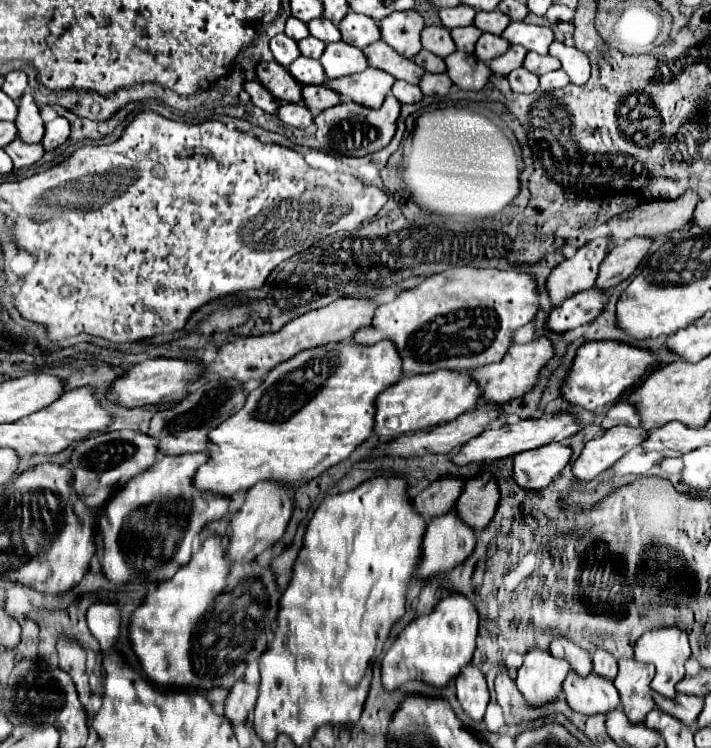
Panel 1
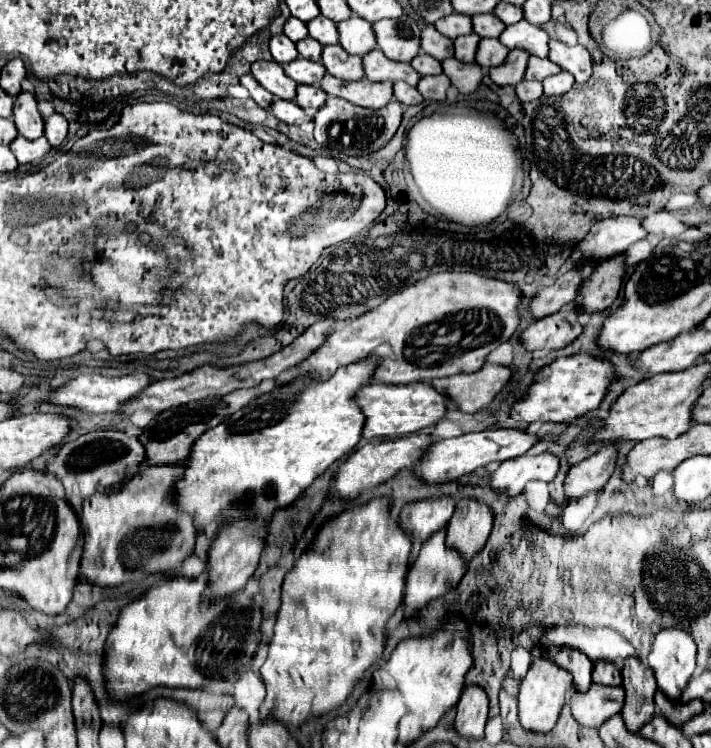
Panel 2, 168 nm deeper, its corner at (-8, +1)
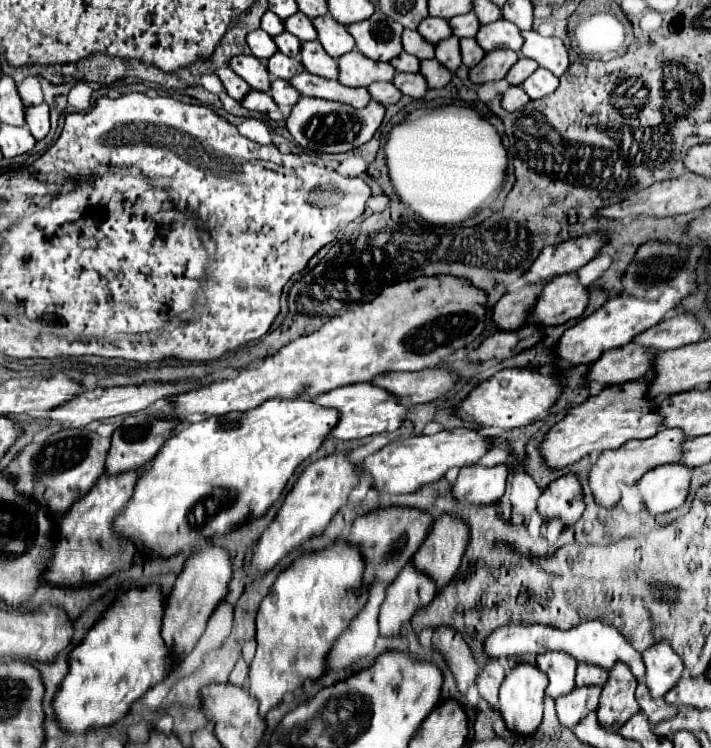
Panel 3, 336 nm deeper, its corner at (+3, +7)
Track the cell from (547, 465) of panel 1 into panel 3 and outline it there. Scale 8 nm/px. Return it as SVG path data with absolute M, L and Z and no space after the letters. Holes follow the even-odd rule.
M465 466L453 482L453 498L461 504L495 504L505 492L507 466Z

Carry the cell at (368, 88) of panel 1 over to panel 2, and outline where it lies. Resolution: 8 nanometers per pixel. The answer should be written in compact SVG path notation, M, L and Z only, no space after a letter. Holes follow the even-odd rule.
M326 74L324 80L320 82L320 86L324 88L324 92L328 92L332 96L344 98L362 108L376 110L392 100L394 82L370 82L368 78L362 78L358 82L344 82L344 80L338 80L338 78Z

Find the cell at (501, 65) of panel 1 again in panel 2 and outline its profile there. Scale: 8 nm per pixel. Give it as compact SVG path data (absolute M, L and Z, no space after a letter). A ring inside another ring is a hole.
M510 50L508 58L504 60L504 64L490 68L490 78L494 84L498 86L516 86L526 72L526 64L528 64L530 54L526 50Z

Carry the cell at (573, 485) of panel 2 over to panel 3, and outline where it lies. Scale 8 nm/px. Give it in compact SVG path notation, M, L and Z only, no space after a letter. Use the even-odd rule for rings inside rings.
M573 474L561 476L555 480L539 498L537 512L543 520L555 520L559 518L565 528L573 526L585 510L583 504L583 490L579 480Z

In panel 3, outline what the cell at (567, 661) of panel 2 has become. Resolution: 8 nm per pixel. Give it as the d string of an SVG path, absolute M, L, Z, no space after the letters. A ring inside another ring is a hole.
M541 654L537 656L537 668L549 678L549 684L545 688L547 696L559 698L575 688L577 660L569 658L569 654Z

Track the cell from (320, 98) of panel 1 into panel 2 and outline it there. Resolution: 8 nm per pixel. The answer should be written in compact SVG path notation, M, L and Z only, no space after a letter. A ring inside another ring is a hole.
M316 84L316 86L298 86L296 104L300 104L304 110L310 110L316 114L328 100L328 94Z

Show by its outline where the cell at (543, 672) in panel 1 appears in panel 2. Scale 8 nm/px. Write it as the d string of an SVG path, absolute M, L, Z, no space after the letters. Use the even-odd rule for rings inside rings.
M536 658L524 676L520 684L520 694L518 694L518 716L520 724L526 730L536 730L536 732L548 732L554 728L560 710L566 702L566 692L572 688L572 678L566 670L556 666L554 662L546 658Z

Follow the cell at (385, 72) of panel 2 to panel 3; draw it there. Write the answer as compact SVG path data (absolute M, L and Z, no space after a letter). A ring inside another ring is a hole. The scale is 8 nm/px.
M357 50L343 54L339 58L337 66L339 66L337 80L343 86L351 86L351 88L369 86L373 82L391 82L393 74L395 74L395 70L393 70L393 66L389 66L389 62L373 62Z

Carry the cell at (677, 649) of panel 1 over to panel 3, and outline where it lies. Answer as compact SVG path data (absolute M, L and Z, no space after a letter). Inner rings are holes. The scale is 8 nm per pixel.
M659 642L643 652L643 662L647 666L647 688L655 700L663 698L681 678L683 662L671 650L667 642Z

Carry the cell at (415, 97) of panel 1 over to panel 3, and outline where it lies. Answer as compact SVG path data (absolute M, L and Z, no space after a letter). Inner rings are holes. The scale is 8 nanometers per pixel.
M377 82L377 84L369 84L367 86L367 92L371 96L371 100L375 102L381 102L383 106L389 106L389 104L397 104L399 98L401 98L401 92L391 86L391 82Z

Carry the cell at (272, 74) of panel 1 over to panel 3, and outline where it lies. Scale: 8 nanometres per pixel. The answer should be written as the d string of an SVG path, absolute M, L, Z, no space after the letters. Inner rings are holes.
M241 54L229 60L229 68L239 74L253 90L269 92L269 70L265 70L265 64L259 58Z

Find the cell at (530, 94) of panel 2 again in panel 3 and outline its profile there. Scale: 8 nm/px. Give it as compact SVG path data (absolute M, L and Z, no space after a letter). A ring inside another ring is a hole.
M509 86L509 88L503 92L501 106L503 106L503 110L507 110L507 112L515 112L515 110L523 108L527 102L529 102L529 96L525 94L525 90L521 90L521 86Z

